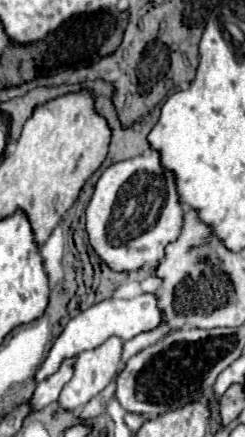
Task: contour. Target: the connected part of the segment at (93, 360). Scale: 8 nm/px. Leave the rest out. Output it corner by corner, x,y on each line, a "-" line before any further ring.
112,336
102,346
78,354
72,380
62,388
58,398
66,410
76,410
104,390
118,374
122,360
122,340

